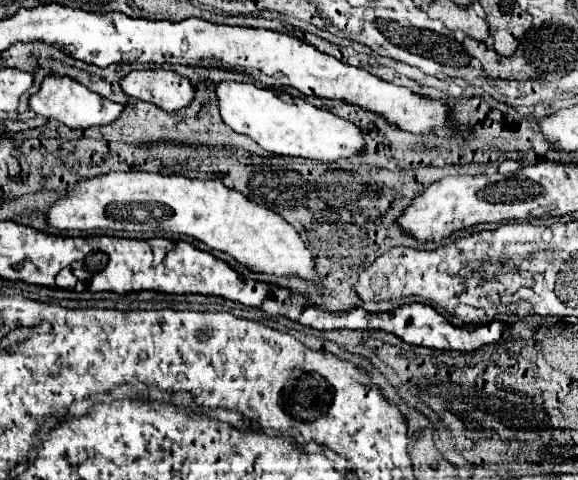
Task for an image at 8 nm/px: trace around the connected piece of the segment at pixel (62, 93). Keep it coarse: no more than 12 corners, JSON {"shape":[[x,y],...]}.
{"shape":[[51,72],[29,108],[69,128],[113,122],[123,104]]}

